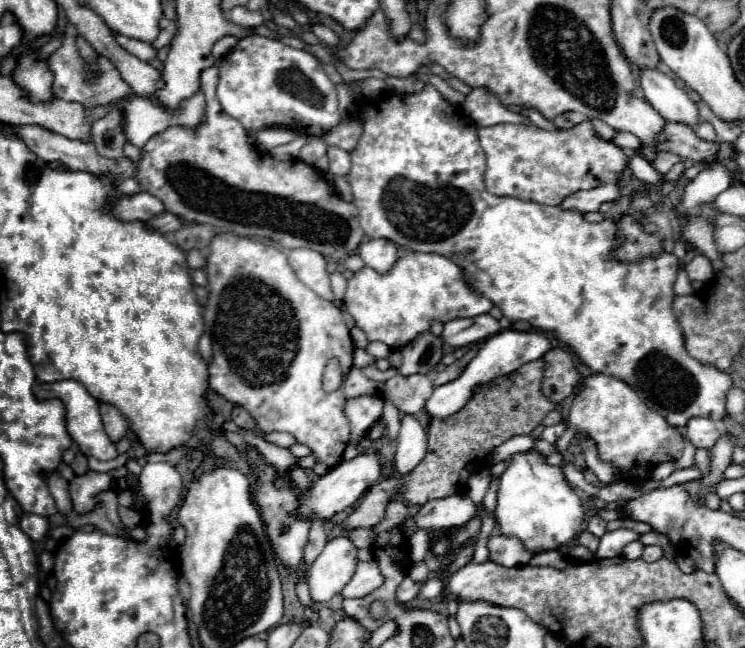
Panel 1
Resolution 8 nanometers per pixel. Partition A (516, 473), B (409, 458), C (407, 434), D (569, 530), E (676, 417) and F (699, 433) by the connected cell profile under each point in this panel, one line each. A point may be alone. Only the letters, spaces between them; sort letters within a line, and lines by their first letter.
A D
B C
E
F

